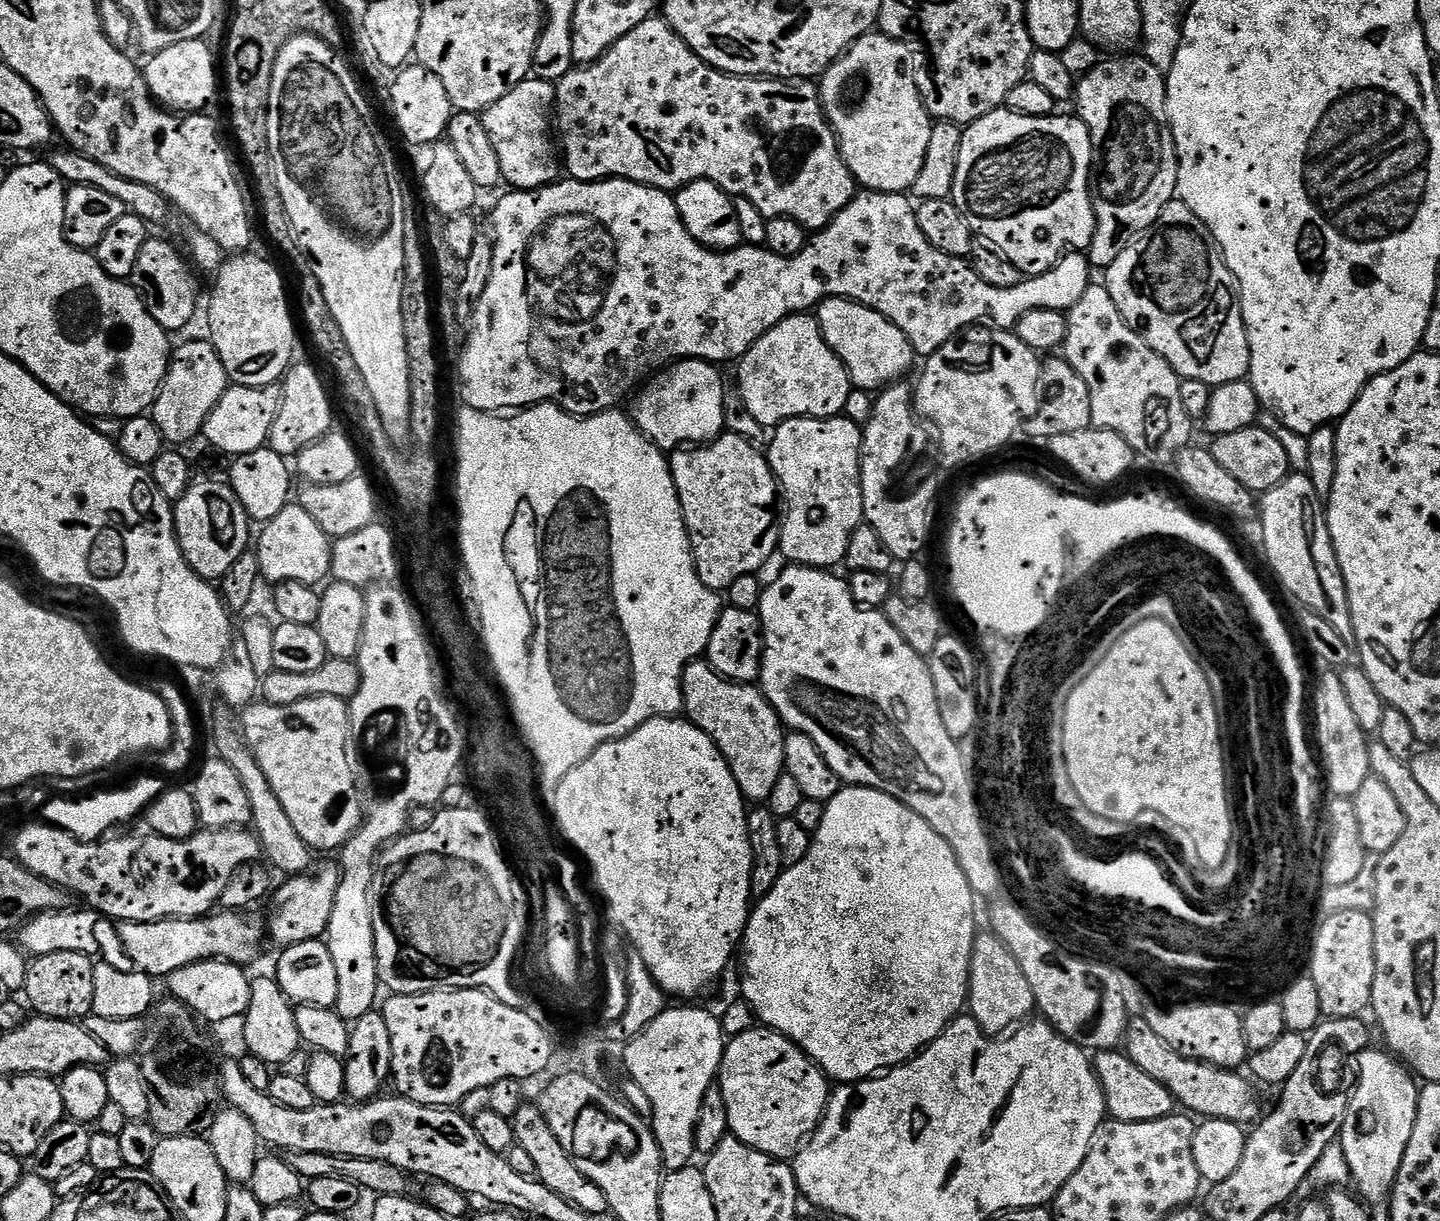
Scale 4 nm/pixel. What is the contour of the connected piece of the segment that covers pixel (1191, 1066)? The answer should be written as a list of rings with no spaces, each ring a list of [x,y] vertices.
[[[1129,1019],[1128,1033],[1124,1035],[1123,1047],[1130,1062],[1134,1062],[1134,1066],[1139,1066],[1144,1073],[1150,1074],[1150,1078],[1162,1082],[1162,1086],[1170,1090],[1170,1094],[1181,1109],[1200,1118],[1229,1120],[1241,1126],[1251,1125],[1261,1119],[1262,1111],[1260,1112],[1260,1096],[1256,1093],[1257,1085],[1247,1075],[1239,1076],[1241,1074],[1239,1071],[1186,1058],[1178,1050],[1174,1050],[1170,1042],[1154,1034],[1148,1020]]]

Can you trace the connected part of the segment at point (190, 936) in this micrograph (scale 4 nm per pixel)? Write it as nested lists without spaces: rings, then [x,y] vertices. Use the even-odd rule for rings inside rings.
[[[220,910],[198,920],[119,921],[115,925],[120,944],[132,959],[131,967],[153,978],[167,978],[172,971],[203,960],[227,960],[249,966],[260,956],[260,943],[266,940],[266,924],[256,916],[236,910]]]

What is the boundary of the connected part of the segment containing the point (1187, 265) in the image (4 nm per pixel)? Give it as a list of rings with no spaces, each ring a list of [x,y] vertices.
[[[1177,198],[1169,202],[1162,210],[1158,222],[1154,222],[1154,226],[1146,229],[1126,250],[1122,250],[1122,254],[1118,254],[1118,258],[1114,258],[1112,265],[1106,269],[1106,276],[1108,276],[1108,280],[1106,279],[1108,293],[1110,298],[1114,298],[1114,306],[1118,306],[1124,321],[1148,343],[1150,350],[1158,353],[1176,371],[1177,376],[1185,380],[1206,382],[1213,386],[1226,382],[1238,382],[1247,377],[1248,367],[1250,366],[1250,346],[1248,345],[1248,331],[1242,318],[1239,287],[1234,274],[1228,268],[1228,263],[1224,261],[1224,255],[1221,254],[1220,247],[1210,234],[1210,230],[1202,222],[1202,218],[1198,218],[1198,214],[1194,214],[1194,210],[1190,210],[1190,206],[1186,206],[1183,200]]]

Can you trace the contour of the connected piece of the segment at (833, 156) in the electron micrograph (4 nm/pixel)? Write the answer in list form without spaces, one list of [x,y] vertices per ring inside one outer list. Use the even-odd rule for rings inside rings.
[[[653,18],[642,22],[638,26],[634,26],[634,30],[630,30],[630,34],[626,34],[619,40],[618,43],[613,46],[606,55],[600,57],[599,60],[577,67],[571,72],[567,72],[563,78],[556,84],[556,106],[554,111],[554,120],[558,125],[560,123],[560,134],[558,130],[558,140],[561,144],[564,143],[564,154],[562,150],[562,164],[566,169],[568,167],[567,175],[574,180],[583,180],[585,182],[595,182],[597,180],[611,180],[613,178],[619,178],[622,180],[632,180],[635,184],[648,184],[652,188],[663,188],[665,190],[679,190],[685,188],[686,185],[694,183],[695,180],[709,179],[710,173],[708,173],[708,160],[720,160],[720,176],[722,181],[722,187],[729,196],[735,198],[737,196],[744,196],[750,202],[754,202],[754,206],[758,206],[758,210],[766,218],[774,216],[788,216],[794,222],[798,222],[806,229],[819,230],[828,225],[833,218],[839,214],[845,206],[851,202],[854,197],[858,195],[858,185],[855,178],[852,176],[852,171],[846,166],[844,161],[844,155],[840,152],[840,142],[836,139],[836,131],[832,128],[832,125],[828,122],[828,117],[824,114],[824,106],[820,102],[820,89],[812,80],[778,80],[775,78],[757,78],[755,76],[731,76],[729,72],[719,72],[716,68],[711,68],[705,60],[698,58],[698,54],[694,54],[694,50],[689,48],[685,40],[674,31],[668,25],[667,20],[663,18]]]

